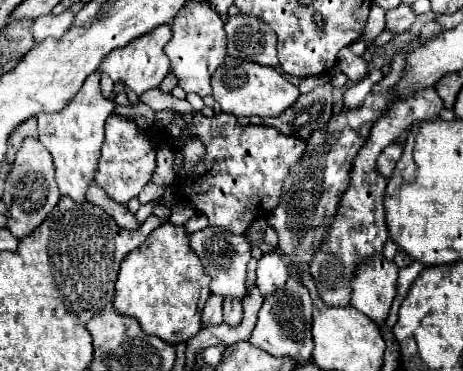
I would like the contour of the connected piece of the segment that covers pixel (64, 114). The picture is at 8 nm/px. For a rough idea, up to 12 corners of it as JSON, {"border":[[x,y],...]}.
{"border":[[100,72],[56,114],[38,114],[62,196],[86,202],[104,122]]}

